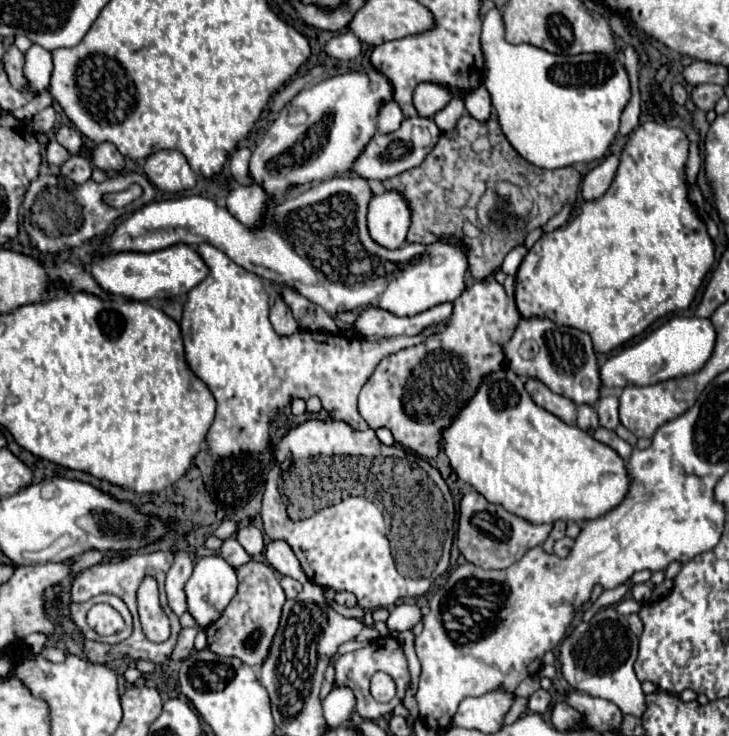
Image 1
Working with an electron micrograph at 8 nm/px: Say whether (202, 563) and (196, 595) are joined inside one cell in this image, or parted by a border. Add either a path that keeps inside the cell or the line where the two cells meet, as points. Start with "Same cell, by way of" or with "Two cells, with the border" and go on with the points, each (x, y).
Same cell, by way of (194, 587)

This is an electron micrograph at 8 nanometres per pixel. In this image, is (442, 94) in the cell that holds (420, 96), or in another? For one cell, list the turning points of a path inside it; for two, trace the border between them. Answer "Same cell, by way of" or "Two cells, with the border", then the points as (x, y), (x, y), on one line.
Same cell, by way of (431, 94)

